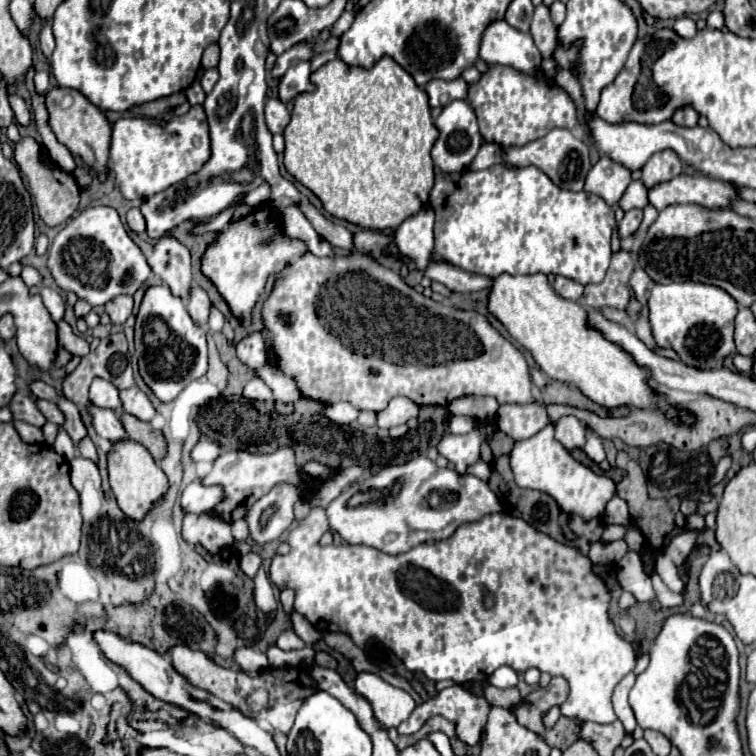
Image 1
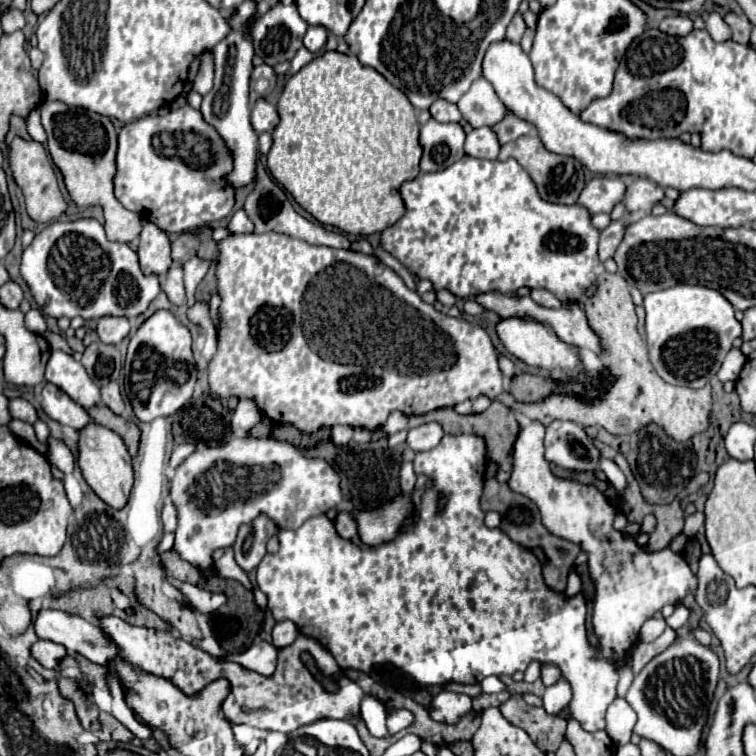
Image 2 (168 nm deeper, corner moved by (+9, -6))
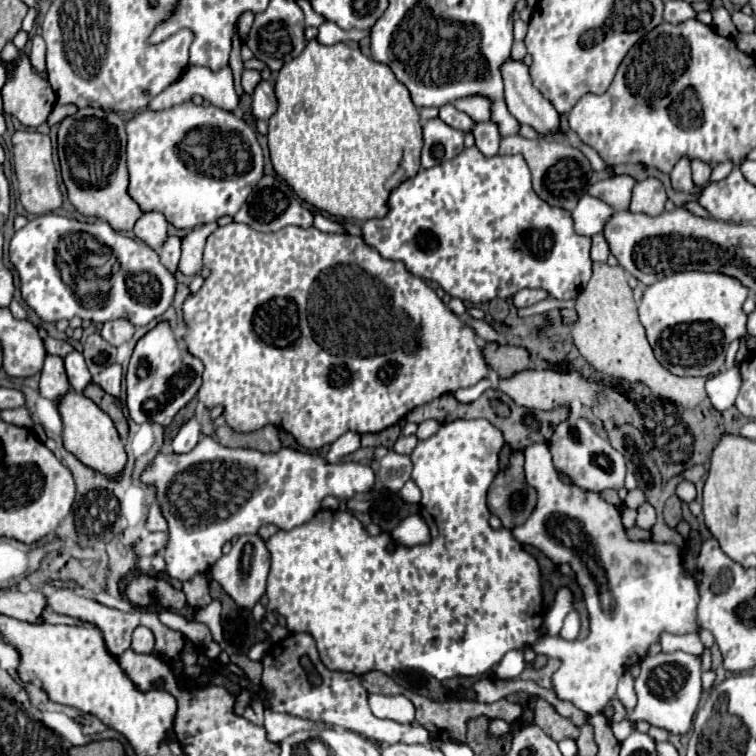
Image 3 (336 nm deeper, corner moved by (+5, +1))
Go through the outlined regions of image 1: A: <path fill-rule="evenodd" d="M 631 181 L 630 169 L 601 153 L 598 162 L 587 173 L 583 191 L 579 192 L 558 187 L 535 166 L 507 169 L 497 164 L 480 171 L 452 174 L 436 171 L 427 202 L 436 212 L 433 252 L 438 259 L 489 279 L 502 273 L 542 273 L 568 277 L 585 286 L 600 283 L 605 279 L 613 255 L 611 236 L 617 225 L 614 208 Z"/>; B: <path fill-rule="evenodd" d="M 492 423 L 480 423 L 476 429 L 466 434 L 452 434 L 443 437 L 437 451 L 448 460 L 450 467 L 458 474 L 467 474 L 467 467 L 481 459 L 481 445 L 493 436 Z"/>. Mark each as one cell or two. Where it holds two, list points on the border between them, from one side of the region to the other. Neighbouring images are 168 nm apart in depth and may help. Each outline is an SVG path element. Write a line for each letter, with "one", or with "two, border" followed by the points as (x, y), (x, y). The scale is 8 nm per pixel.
A: two, border (583, 191), (586, 190), (601, 196), (614, 207)
B: one

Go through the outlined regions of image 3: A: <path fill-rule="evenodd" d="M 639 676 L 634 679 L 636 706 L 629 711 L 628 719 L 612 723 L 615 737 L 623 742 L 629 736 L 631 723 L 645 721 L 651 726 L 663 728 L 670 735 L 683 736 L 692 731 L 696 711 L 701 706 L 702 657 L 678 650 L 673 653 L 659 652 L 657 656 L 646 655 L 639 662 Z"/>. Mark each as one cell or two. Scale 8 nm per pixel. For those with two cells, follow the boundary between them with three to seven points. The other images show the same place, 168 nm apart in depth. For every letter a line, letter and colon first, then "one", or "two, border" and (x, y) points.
A: one

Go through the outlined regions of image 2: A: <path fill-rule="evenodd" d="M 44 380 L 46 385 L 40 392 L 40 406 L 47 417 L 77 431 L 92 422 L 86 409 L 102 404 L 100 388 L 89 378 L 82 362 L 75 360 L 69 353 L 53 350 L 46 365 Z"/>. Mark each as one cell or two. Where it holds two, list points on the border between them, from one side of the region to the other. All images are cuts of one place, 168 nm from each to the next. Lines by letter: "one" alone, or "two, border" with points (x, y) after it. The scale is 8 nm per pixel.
A: two, border (46, 382), (52, 382), (64, 390), (85, 409)

